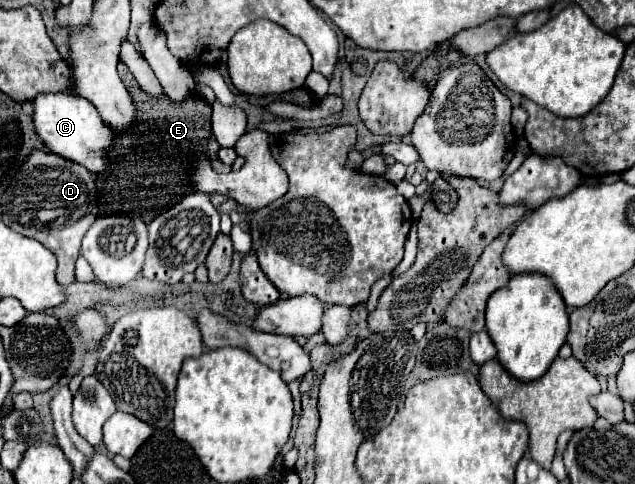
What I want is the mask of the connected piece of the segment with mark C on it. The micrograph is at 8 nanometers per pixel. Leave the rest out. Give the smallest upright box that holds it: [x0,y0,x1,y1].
[32,92,114,174]

